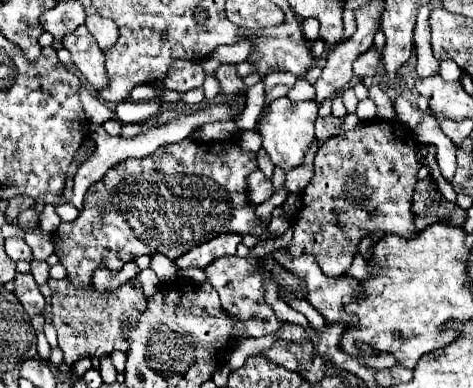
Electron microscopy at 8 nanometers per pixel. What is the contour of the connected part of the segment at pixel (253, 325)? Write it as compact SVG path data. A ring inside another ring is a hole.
M223 256L223 258L217 258L215 262L211 262L207 268L203 268L207 282L217 290L217 294L221 298L223 310L227 310L229 314L235 314L239 318L239 322L245 322L243 326L247 326L247 336L251 336L251 338L259 338L259 336L277 332L283 324L281 320L277 320L275 312L263 298L263 292L265 292L263 280L261 280L261 272L257 270L255 262L259 262L259 258L255 258L255 256L247 256L247 258Z

